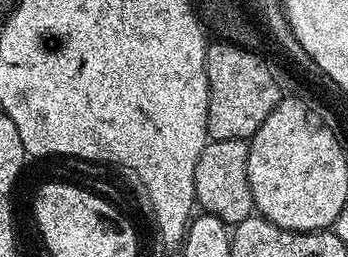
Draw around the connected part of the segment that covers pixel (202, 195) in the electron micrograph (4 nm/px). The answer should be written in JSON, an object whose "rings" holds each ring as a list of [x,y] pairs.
{"rings":[[[207,140],[204,151],[200,151],[200,159],[196,159],[195,202],[205,212],[210,213],[213,217],[219,217],[227,227],[239,225],[255,212],[252,191],[248,183],[249,150],[249,144],[246,141]]]}

